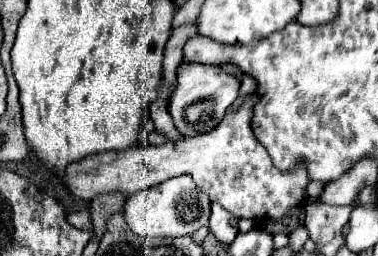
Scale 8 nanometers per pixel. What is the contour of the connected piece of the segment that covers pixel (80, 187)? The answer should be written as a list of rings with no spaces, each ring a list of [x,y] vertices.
[[[249,94],[249,96],[239,96],[231,108],[227,108],[223,120],[205,134],[197,134],[191,138],[179,138],[179,140],[169,140],[161,146],[133,146],[129,150],[123,152],[101,152],[95,156],[89,156],[85,160],[81,160],[79,164],[71,164],[67,168],[65,174],[65,186],[77,196],[77,198],[85,198],[85,200],[93,200],[97,194],[101,192],[125,192],[125,194],[135,194],[141,192],[145,188],[151,188],[155,184],[161,184],[173,176],[179,174],[191,174],[195,184],[209,196],[211,202],[219,202],[225,210],[229,210],[235,218],[249,218],[249,220],[259,220],[259,222],[267,222],[267,220],[283,220],[287,218],[287,214],[295,208],[301,206],[305,200],[305,190],[309,186],[311,180],[307,180],[307,168],[303,168],[303,164],[299,164],[299,168],[295,168],[295,172],[279,172],[279,168],[275,168],[271,156],[267,154],[267,150],[263,148],[263,144],[259,144],[259,140],[255,138],[253,130],[251,130],[251,116],[257,104],[257,96]]]

